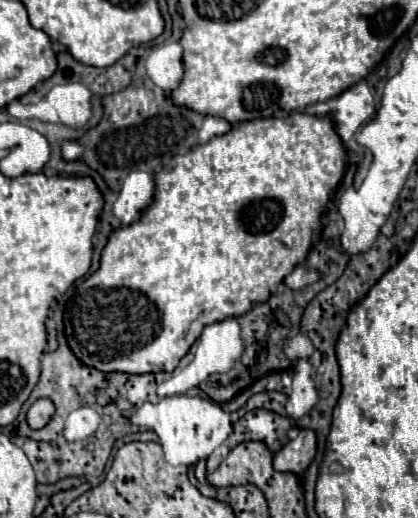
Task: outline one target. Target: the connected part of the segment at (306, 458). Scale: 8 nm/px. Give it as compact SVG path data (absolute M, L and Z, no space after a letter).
M301 429L295 439L291 439L273 455L273 469L301 475L313 461L315 451L317 451L315 431Z

